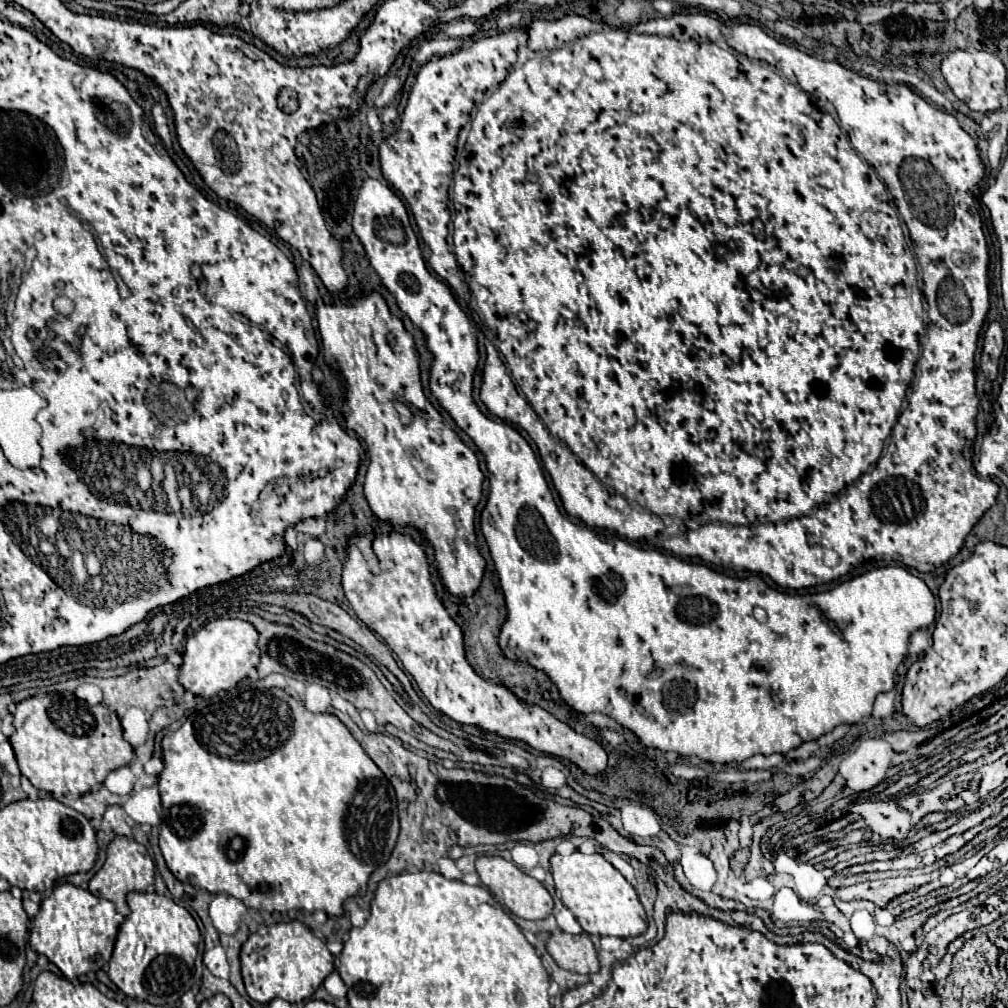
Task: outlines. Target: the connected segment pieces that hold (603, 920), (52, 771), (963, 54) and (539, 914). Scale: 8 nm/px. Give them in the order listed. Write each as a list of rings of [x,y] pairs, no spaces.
[[[575,851],[567,857],[551,857],[551,873],[555,879],[555,889],[561,891],[563,905],[575,915],[579,925],[589,935],[613,935],[613,937],[637,937],[647,929],[647,915],[637,897],[633,885],[599,853],[585,855]]]
[[[41,695],[17,703],[13,717],[15,733],[9,741],[15,749],[21,775],[37,789],[53,795],[87,793],[101,785],[109,771],[129,765],[133,759],[133,747],[123,739],[117,713],[105,705],[91,707],[77,697]]]
[[[975,49],[953,51],[943,59],[941,73],[947,85],[953,89],[953,93],[961,101],[965,101],[969,109],[987,113],[987,111],[997,111],[1001,107],[1001,97],[1005,95],[1005,67],[995,53],[985,53]]]
[[[479,855],[475,861],[475,869],[477,875],[481,879],[481,883],[485,887],[489,887],[489,891],[517,917],[523,919],[545,919],[551,911],[553,911],[553,899],[549,895],[549,891],[533,877],[529,877],[527,873],[523,873],[517,865],[513,865],[511,861],[505,861],[503,857],[489,857],[489,855]]]

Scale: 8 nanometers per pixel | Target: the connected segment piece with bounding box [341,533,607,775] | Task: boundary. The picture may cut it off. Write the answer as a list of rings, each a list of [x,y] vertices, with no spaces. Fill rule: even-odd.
[[[391,533],[373,541],[373,553],[379,561],[375,571],[357,547],[357,537],[351,537],[341,579],[345,597],[357,617],[365,621],[371,631],[379,633],[397,653],[403,667],[411,673],[421,693],[435,709],[449,715],[457,723],[477,725],[489,733],[505,739],[517,739],[537,751],[561,757],[577,765],[587,775],[599,775],[607,769],[607,753],[597,741],[575,733],[567,723],[559,721],[545,709],[517,699],[509,689],[489,683],[473,671],[465,659],[463,633],[459,625],[435,597],[423,547],[413,543],[411,537]]]

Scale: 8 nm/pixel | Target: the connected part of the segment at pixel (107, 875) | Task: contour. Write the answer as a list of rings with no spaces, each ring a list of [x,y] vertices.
[[[115,837],[107,847],[107,859],[105,859],[103,867],[89,881],[89,891],[95,897],[103,897],[103,899],[111,901],[121,915],[127,915],[129,907],[127,907],[125,895],[129,891],[147,891],[153,885],[153,879],[155,879],[155,865],[147,853],[147,849],[141,843],[137,843],[135,839]]]

